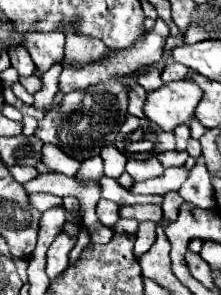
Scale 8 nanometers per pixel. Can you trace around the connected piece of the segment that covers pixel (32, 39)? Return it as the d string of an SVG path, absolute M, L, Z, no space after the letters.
M28 33L24 45L38 73L46 73L54 63L64 57L64 35L60 33Z

